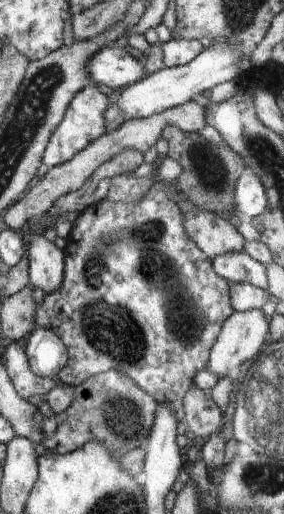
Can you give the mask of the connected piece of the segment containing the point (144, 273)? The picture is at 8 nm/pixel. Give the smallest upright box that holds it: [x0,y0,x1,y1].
[35,181,235,422]

